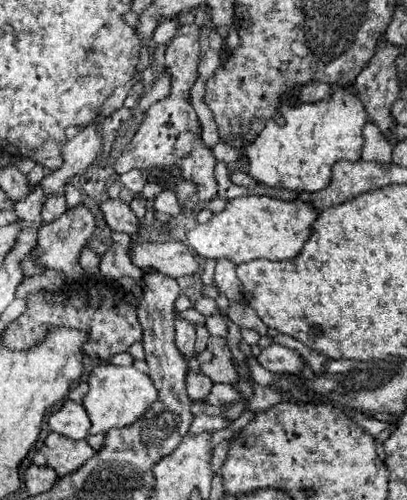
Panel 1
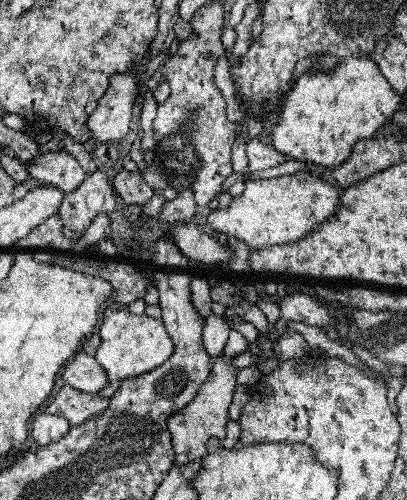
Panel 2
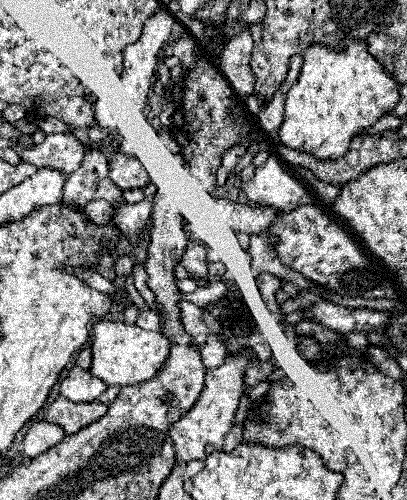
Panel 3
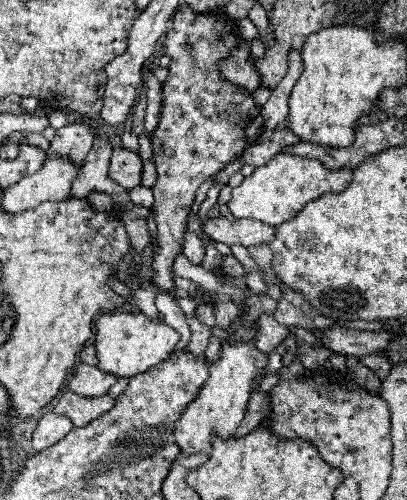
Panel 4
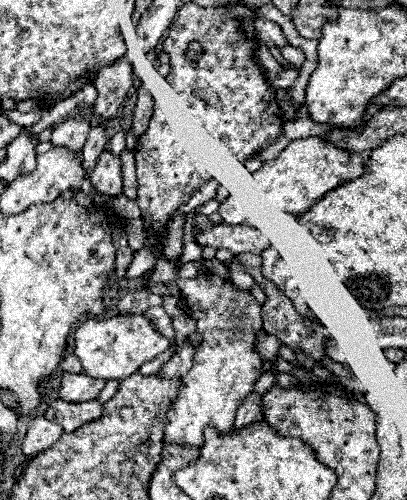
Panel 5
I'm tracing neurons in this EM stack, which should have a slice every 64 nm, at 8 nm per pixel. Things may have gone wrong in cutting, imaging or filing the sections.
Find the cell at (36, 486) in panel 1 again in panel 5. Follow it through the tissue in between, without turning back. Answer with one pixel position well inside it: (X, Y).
(42, 433)

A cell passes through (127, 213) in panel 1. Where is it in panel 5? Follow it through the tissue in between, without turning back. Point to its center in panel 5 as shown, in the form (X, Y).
(107, 178)

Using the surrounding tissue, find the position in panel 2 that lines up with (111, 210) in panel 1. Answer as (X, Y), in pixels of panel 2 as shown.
(128, 186)

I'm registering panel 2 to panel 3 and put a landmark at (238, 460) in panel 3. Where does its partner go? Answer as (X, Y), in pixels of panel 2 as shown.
(243, 448)

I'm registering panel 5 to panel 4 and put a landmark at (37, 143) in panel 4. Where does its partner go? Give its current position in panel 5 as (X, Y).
(28, 148)

